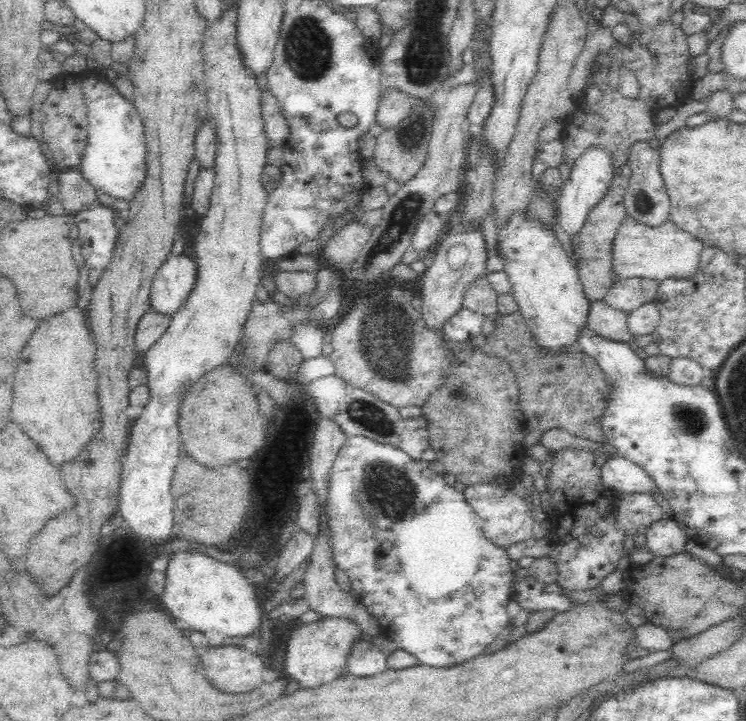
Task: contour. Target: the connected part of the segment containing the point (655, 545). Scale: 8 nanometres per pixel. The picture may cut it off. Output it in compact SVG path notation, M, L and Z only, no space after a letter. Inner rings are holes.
M673 518L653 522L645 532L646 546L653 555L672 556L684 550L688 540L685 530Z

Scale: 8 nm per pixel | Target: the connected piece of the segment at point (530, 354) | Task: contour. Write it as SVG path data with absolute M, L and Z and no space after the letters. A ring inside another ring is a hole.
M520 311L501 315L494 330L486 336L483 348L488 354L499 354L501 358L511 364L516 373L519 384L519 406L526 417L526 434L523 438L525 449L538 444L540 436L550 428L562 428L582 438L603 442L604 435L600 428L600 418L608 402L608 386L606 386L603 370L592 356L582 352L577 345L572 345L566 354L557 357L544 355L538 344L534 343L532 333Z

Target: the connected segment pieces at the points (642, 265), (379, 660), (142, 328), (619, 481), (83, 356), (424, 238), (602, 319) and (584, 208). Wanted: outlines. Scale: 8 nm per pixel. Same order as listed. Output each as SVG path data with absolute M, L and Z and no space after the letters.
M626 216L612 242L612 269L622 279L690 278L699 268L702 242L674 226L670 220L662 226L648 226L632 216Z
M369 640L356 642L347 663L347 672L359 678L378 675L388 669L387 655L376 650Z
M152 307L141 316L135 334L135 349L139 350L140 354L159 341L159 338L169 328L172 315L173 313L162 314Z
M618 455L605 457L601 475L604 486L620 492L649 495L659 492L657 482L641 466Z
M78 306L44 318L20 354L14 378L12 420L46 452L54 466L74 460L100 428L94 352L86 326L86 313Z
M435 210L422 216L412 237L411 248L416 251L432 251L447 229L449 220L444 219Z
M603 300L590 303L588 328L609 341L632 343L633 334L626 326L627 312L610 308Z
M598 149L588 150L582 157L578 158L572 166L569 179L562 185L559 194L558 218L562 230L569 234L570 240L575 237L586 222L588 213L604 197L608 189L608 182L613 177L613 167L607 152Z

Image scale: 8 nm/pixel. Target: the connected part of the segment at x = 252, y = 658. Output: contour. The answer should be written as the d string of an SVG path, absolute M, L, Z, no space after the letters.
M242 646L208 647L200 660L208 682L222 692L240 694L263 684L263 659Z

